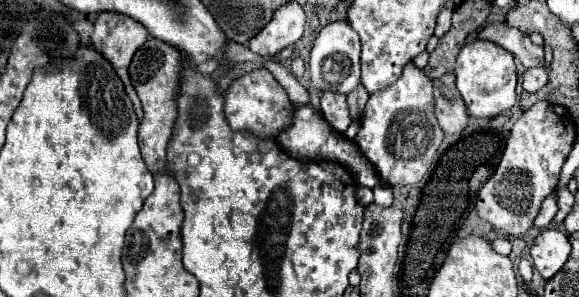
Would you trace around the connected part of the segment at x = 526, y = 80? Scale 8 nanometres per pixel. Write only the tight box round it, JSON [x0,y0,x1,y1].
[523,68,547,92]

